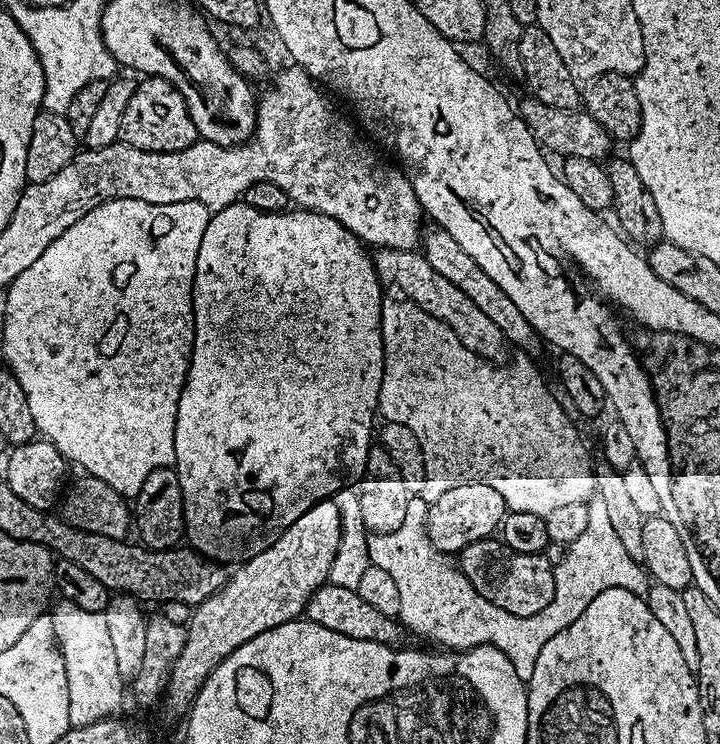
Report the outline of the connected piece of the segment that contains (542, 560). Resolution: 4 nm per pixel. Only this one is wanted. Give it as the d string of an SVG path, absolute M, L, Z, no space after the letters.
M489 538L465 546L458 554L458 560L460 571L474 586L474 590L478 590L478 594L482 594L494 606L510 610L510 614L538 614L538 610L546 610L554 598L555 567L543 552L522 554L502 551L501 541Z

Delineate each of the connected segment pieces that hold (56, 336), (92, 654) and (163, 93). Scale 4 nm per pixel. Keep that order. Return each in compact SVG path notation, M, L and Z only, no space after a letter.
M107 200L102 206L90 210L70 230L58 234L42 255L6 289L4 300L4 360L7 371L18 378L18 383L30 402L30 414L36 416L36 423L43 439L64 455L69 465L76 464L89 476L97 476L125 498L134 498L142 490L142 482L159 468L171 468L176 463L174 430L178 418L178 402L188 377L188 363L192 357L194 342L194 314L192 313L192 283L196 273L198 246L202 246L202 234L206 234L208 207L197 200L174 202L173 204L151 204L141 200Z
M60 600L57 608L51 609L50 615L54 622L54 634L56 635L56 646L59 648L64 665L66 666L66 686L70 690L70 725L81 728L92 724L101 718L112 718L126 700L126 681L118 674L118 661L114 658L114 645L110 639L110 633L106 627L106 618L103 612L94 610L81 610L74 606L74 602Z
M149 76L137 83L130 102L126 102L119 139L143 152L181 152L196 143L198 133L180 91L161 76Z

